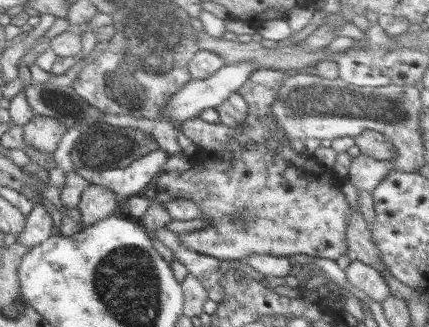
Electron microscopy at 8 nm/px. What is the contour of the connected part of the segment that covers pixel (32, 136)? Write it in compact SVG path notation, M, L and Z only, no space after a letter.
M33 115L30 120L21 126L23 131L23 141L31 149L39 153L53 153L61 136L66 131L63 123L51 117L43 115Z

